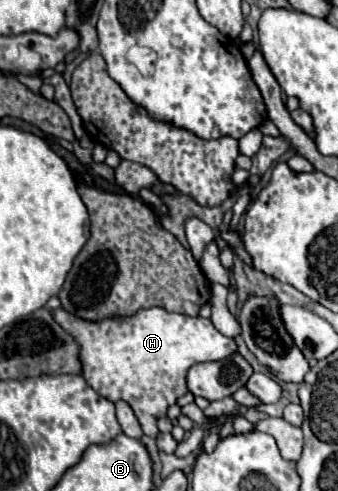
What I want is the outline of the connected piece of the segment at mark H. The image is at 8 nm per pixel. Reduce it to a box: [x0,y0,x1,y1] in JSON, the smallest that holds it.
[53,306,237,438]

